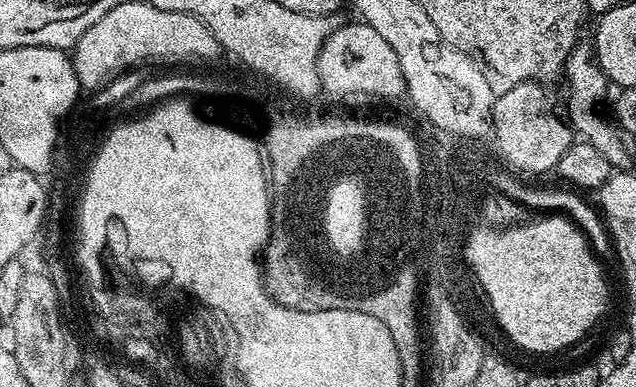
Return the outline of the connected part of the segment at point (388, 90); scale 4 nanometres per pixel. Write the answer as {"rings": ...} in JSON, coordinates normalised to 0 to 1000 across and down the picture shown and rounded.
{"rings":[[[574,57],[544,62],[539,72],[527,70],[509,109],[500,142],[500,212],[508,230],[519,238],[533,238],[544,248],[549,238],[571,238],[575,248],[632,248],[638,235],[638,214],[629,181],[629,150],[623,150],[623,129],[585,78],[585,67]]]}

